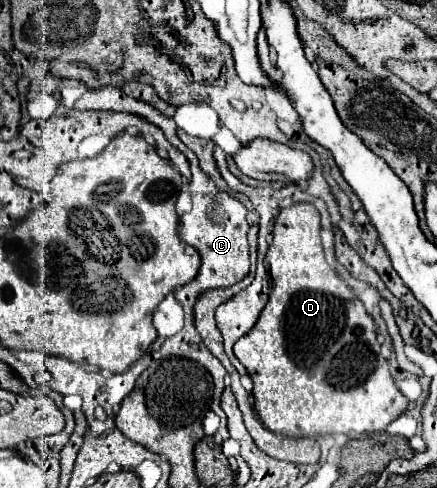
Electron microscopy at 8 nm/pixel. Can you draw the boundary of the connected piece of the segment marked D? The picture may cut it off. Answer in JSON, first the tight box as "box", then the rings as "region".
{"box":[234,204,408,438],"region":[[[310,204],[282,208],[274,220],[272,244],[266,254],[272,278],[270,300],[256,326],[234,344],[236,358],[248,370],[254,390],[254,408],[262,424],[290,438],[314,434],[382,432],[406,408],[408,400],[396,388],[386,358],[380,356],[374,322],[350,286],[328,266],[320,244],[320,214]]]}

